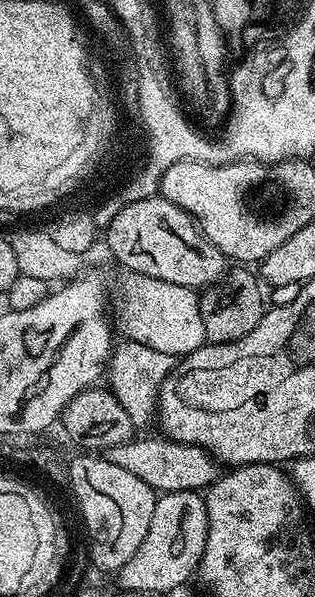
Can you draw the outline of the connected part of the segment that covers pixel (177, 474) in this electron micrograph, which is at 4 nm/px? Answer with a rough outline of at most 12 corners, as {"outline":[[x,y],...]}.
{"outline":[[166,436],[106,452],[151,490],[203,491],[218,463]]}

